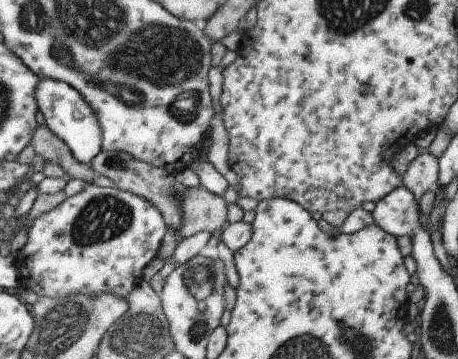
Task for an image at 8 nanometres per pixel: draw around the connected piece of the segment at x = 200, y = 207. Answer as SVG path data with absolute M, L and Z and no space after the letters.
M203 185L197 188L183 186L177 195L183 203L185 223L182 233L193 237L201 232L221 231L229 221L229 207L223 195L206 189Z

